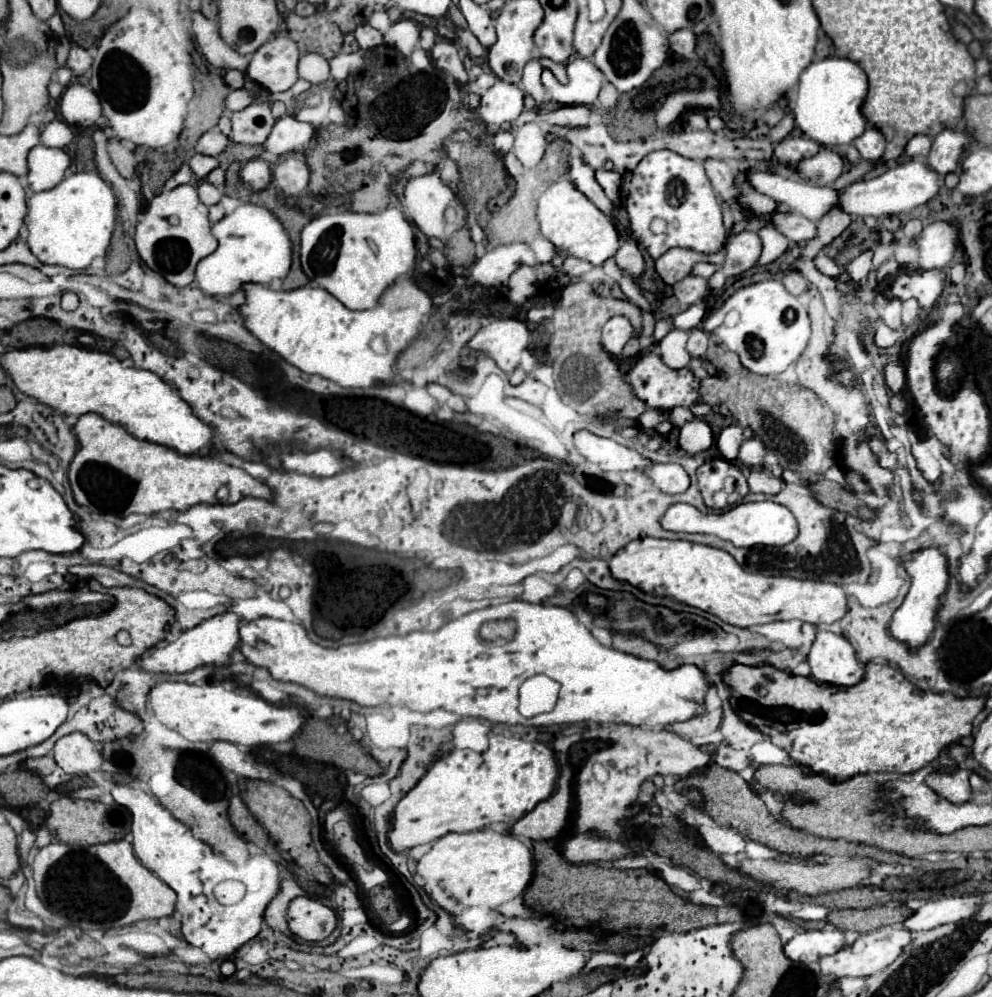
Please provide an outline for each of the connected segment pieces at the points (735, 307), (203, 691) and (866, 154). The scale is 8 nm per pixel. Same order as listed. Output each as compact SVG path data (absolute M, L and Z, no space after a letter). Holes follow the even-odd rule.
M764 280L736 290L720 310L708 318L712 334L740 356L744 368L754 374L780 374L800 358L810 340L810 318L806 308L778 280ZM736 312L736 322L726 322L726 314Z
M158 682L148 692L148 702L154 716L192 742L216 742L226 740L242 744L246 748L258 744L276 744L292 740L304 724L304 716L298 708L272 706L264 698L252 692L228 690L224 684L214 682L206 686L186 682Z
M868 128L862 136L852 142L864 160L880 160L884 154L886 140L876 128Z

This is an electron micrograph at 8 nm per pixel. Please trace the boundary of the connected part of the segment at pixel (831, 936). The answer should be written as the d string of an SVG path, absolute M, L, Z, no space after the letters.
M826 924L822 930L806 930L784 942L784 954L794 964L802 964L819 975L820 958L838 952L842 946L844 946L842 930L834 928L832 924Z

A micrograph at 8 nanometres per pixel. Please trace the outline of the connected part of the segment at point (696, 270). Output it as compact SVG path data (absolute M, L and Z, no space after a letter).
M698 262L698 264L694 264L692 274L702 276L702 278L710 278L716 270L718 270L718 266L714 266L714 264L708 264L708 262Z

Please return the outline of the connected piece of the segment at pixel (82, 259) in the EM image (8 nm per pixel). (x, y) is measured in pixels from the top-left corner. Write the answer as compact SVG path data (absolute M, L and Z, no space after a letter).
M76 172L52 190L32 194L24 220L28 226L26 244L40 262L84 270L96 256L106 256L116 220L116 196L96 172Z

